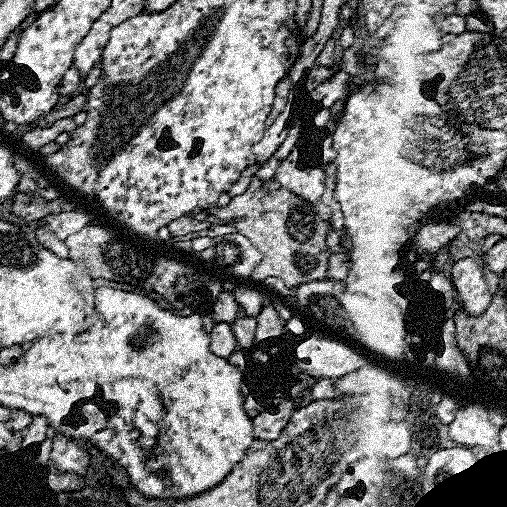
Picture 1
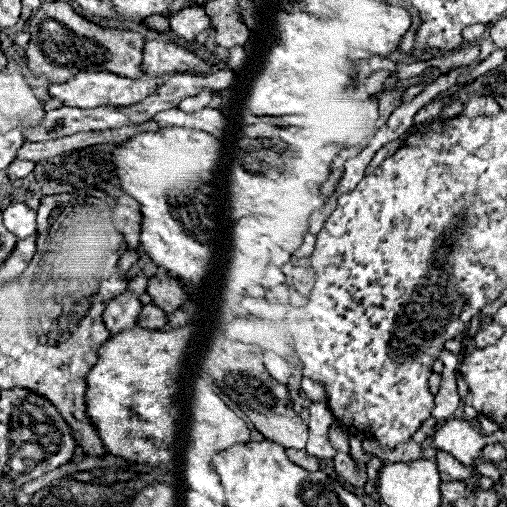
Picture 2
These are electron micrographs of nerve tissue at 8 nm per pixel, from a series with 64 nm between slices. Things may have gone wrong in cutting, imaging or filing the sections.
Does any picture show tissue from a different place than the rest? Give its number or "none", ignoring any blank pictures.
none

